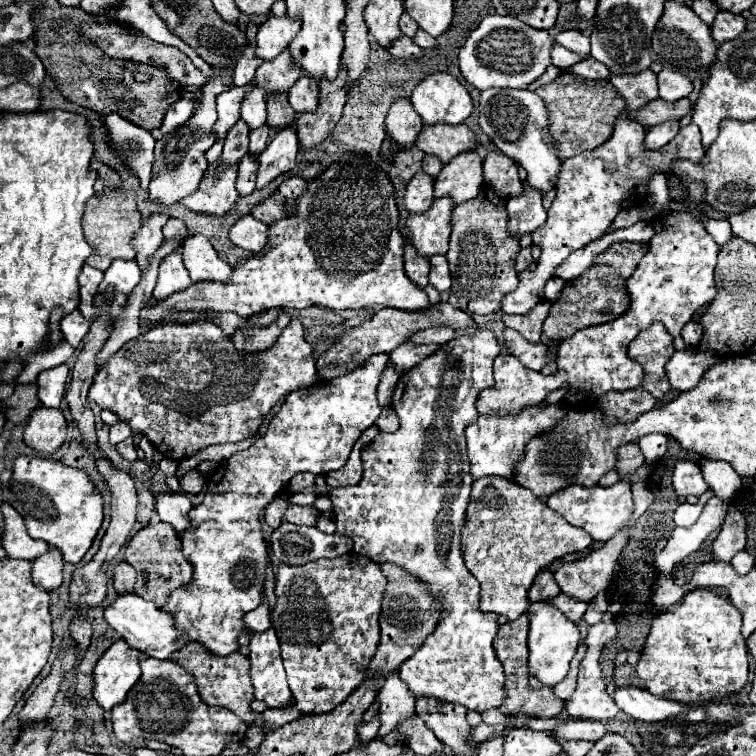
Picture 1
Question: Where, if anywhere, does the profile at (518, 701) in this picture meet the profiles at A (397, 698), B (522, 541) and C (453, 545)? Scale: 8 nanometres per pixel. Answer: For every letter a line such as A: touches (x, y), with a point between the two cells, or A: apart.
A: apart
B: touches (518, 617)
C: touches (501, 665)

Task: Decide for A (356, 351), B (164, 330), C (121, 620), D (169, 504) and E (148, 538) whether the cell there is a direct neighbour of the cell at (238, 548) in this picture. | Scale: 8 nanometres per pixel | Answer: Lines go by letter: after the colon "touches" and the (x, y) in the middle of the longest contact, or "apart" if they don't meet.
A: touches (354, 367)
B: touches (301, 388)
C: touches (175, 623)
D: touches (190, 522)
E: touches (191, 567)

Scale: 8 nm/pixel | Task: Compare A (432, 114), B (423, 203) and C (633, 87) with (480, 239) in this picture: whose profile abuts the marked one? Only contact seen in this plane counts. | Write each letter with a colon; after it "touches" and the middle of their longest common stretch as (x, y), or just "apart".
A: apart
B: apart
C: touches (510, 292)

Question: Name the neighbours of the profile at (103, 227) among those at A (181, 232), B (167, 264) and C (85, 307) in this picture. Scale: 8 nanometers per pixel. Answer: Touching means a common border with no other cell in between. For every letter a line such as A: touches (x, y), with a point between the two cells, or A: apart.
A: apart
B: apart
C: touches (94, 267)

